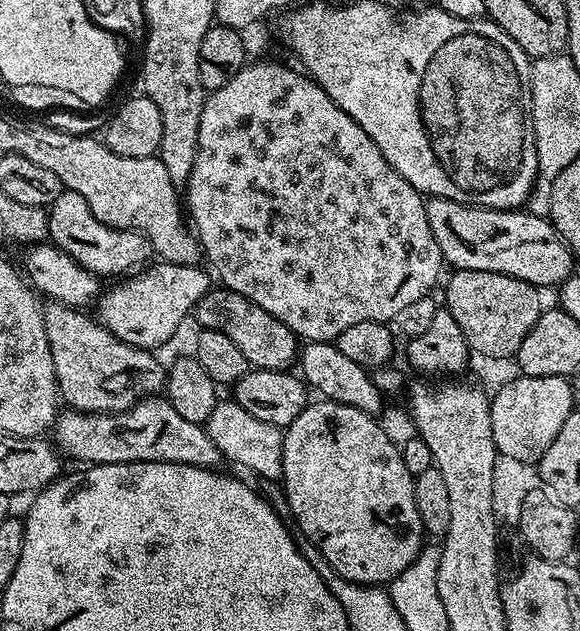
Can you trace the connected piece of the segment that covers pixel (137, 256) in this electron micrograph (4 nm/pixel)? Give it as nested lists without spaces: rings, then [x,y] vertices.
[[[62,191],[48,205],[48,213],[49,243],[64,250],[64,254],[68,254],[84,270],[93,272],[99,278],[121,277],[131,270],[141,269],[149,261],[146,259],[151,259],[150,243],[146,236],[130,228],[113,228],[100,222],[100,218],[92,214],[88,202],[84,202],[80,194]]]

